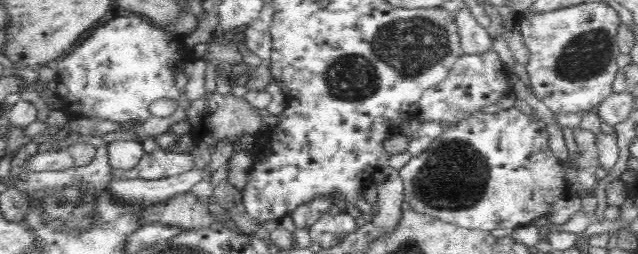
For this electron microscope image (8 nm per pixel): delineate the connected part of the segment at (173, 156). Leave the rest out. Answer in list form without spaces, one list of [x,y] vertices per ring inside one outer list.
[[[157,148],[152,153],[146,153],[132,168],[122,169],[112,167],[109,175],[112,180],[117,181],[156,181],[180,176],[194,168],[193,157],[189,153],[166,152]]]

